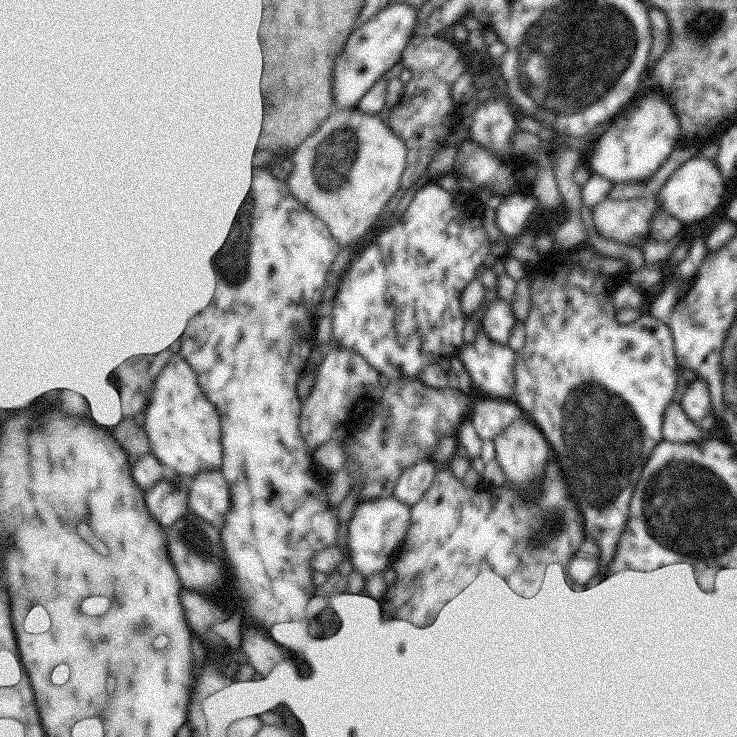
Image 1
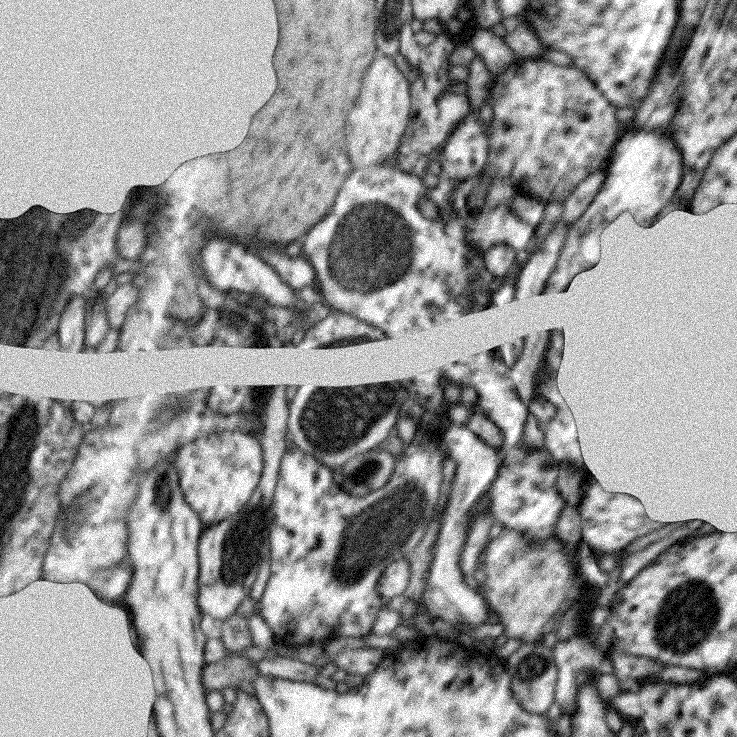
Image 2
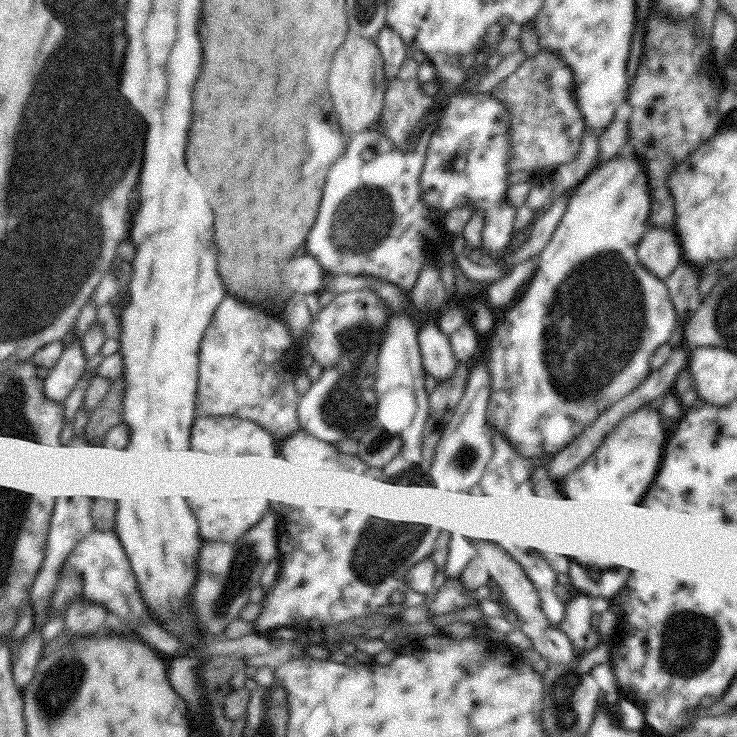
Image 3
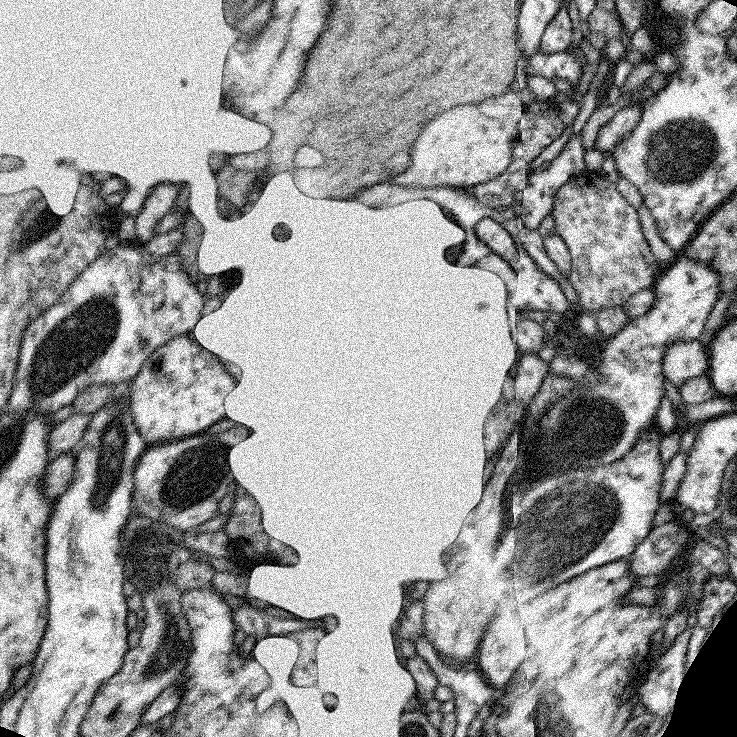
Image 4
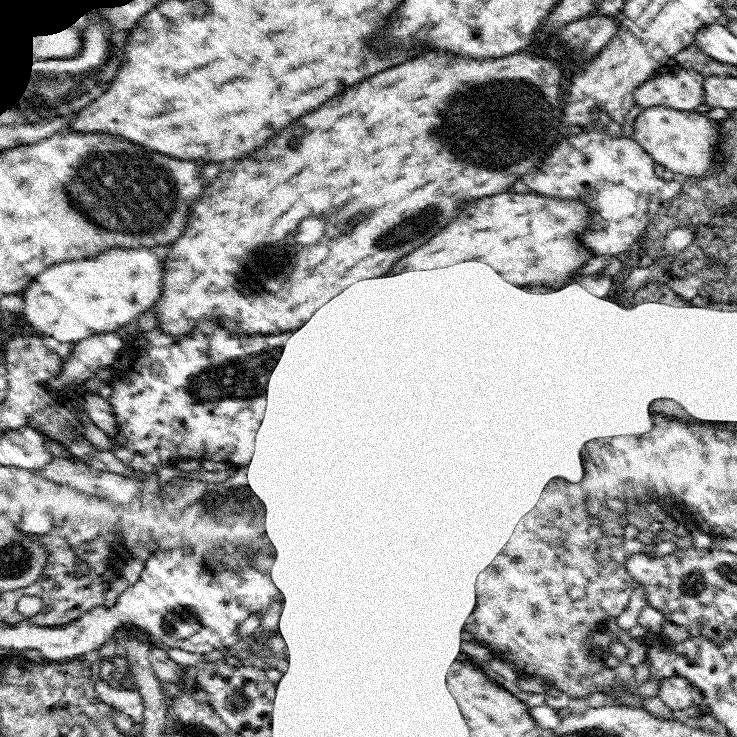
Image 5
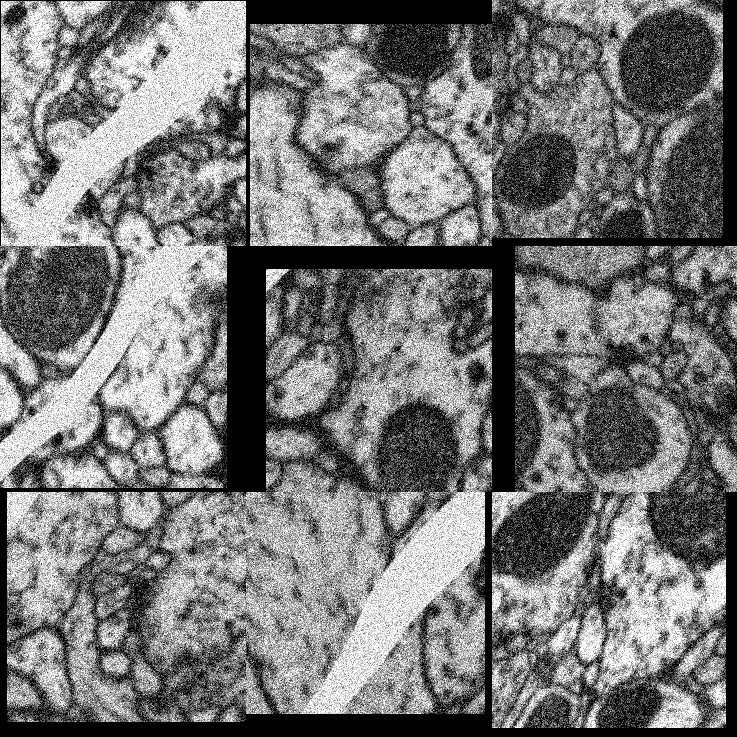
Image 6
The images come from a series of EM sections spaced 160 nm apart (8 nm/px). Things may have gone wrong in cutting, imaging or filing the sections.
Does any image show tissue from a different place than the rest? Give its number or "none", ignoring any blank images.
5

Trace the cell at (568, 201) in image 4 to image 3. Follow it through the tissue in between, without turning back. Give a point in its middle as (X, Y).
(545, 128)

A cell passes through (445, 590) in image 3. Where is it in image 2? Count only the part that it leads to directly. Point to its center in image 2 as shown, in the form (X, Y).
(448, 600)

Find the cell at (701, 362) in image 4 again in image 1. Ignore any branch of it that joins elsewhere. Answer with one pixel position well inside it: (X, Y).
(627, 221)

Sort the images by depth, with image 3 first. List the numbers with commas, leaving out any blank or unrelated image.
3, 2, 4, 1, 6

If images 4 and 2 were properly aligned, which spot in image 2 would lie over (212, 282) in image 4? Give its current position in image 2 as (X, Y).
(183, 336)

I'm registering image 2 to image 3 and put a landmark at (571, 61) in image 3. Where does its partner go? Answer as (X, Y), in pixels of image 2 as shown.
(605, 53)

